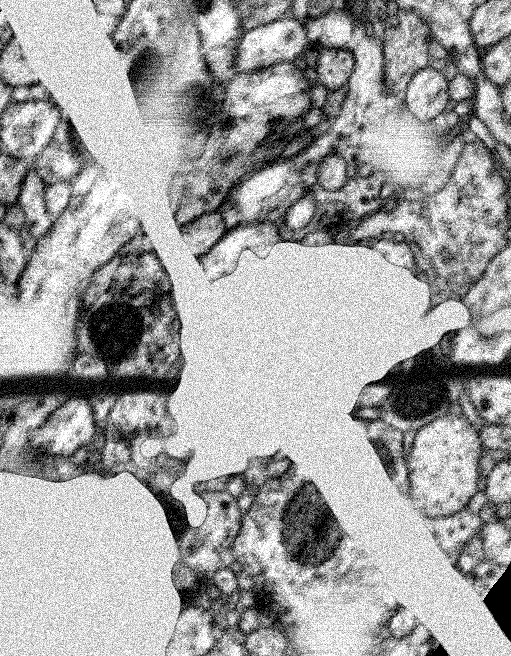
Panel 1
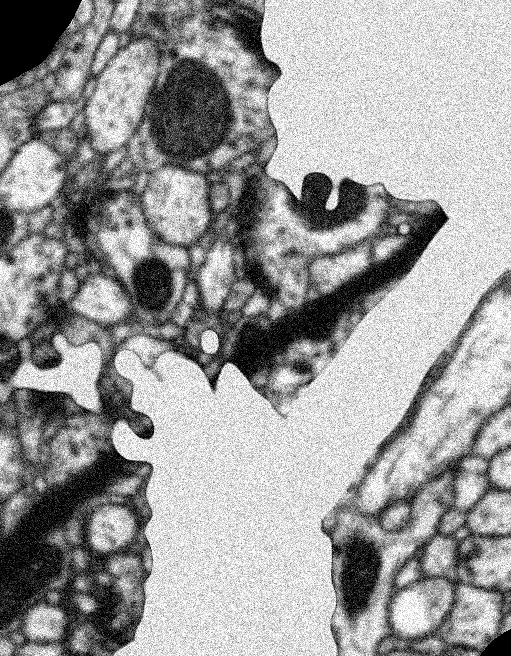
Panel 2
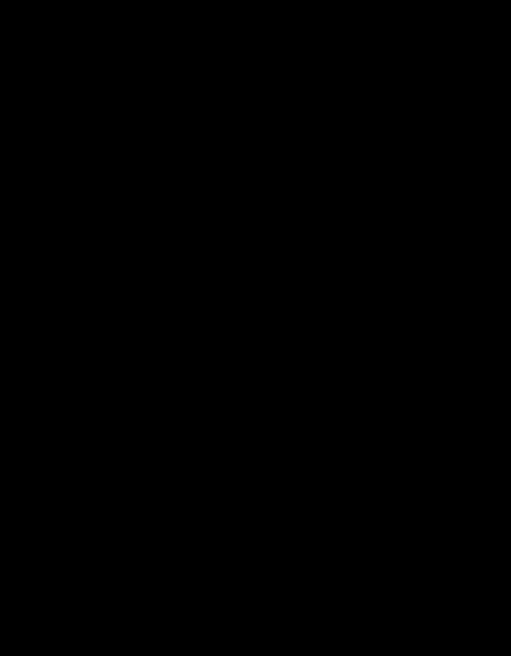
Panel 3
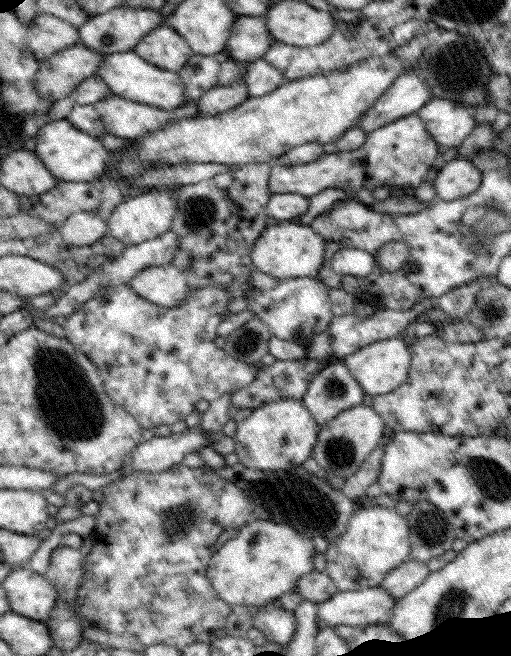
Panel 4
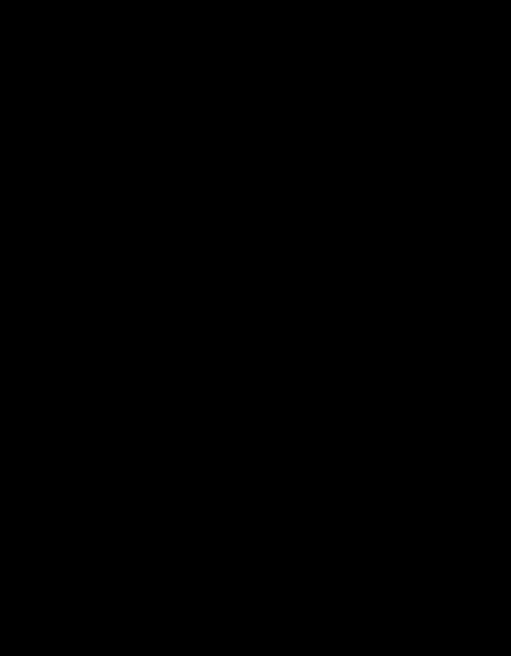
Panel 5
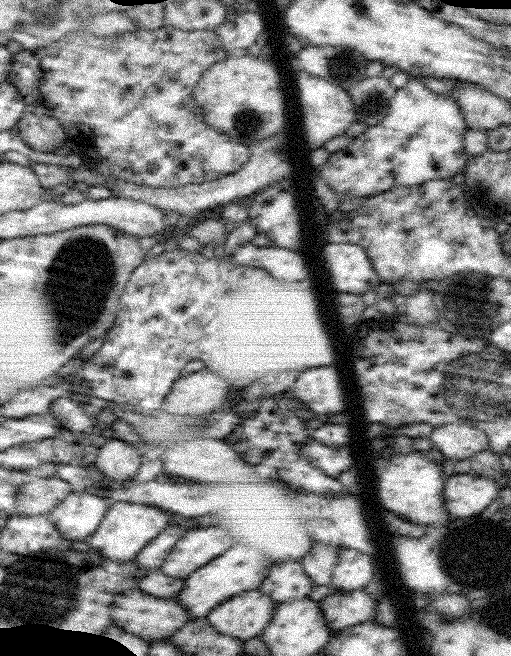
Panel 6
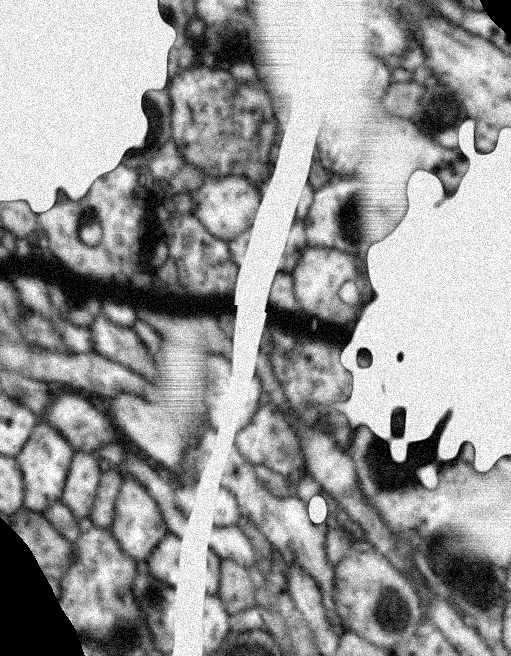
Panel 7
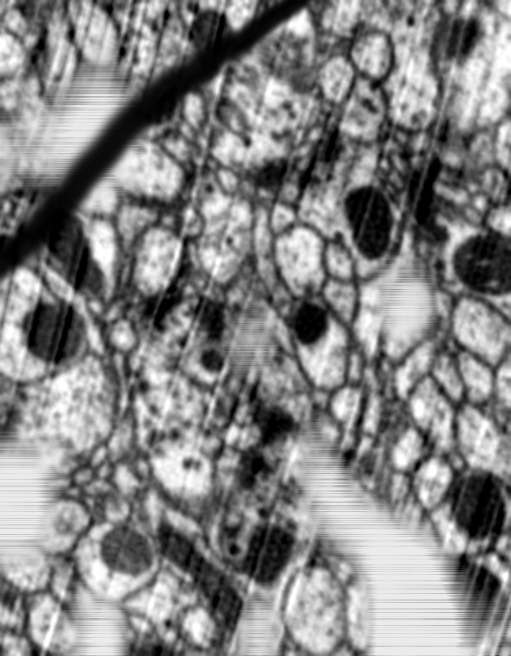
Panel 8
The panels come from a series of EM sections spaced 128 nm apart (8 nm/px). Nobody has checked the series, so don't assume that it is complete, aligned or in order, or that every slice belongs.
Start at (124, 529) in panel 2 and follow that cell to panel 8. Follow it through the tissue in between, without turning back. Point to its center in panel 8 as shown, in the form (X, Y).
(336, 78)

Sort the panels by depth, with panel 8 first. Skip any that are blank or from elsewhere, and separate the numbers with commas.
8, 7, 6, 4, 1, 2

